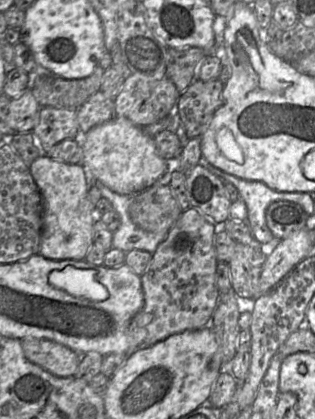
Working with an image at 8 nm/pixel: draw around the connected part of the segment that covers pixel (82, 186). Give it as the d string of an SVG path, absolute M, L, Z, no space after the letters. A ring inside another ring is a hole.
M40 155L29 166L31 176L43 200L43 230L39 255L50 260L84 260L93 244L93 224L96 208L89 198L89 178L80 164L56 161Z

